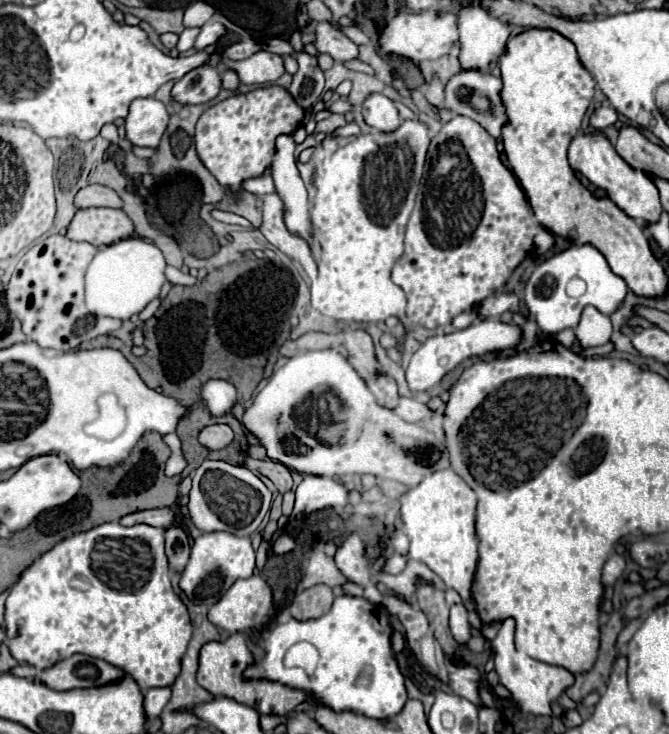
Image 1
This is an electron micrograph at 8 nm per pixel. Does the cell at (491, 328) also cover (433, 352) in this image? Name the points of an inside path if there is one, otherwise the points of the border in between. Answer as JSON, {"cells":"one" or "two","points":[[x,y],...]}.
{"cells":"one","points":[[433,345]]}

